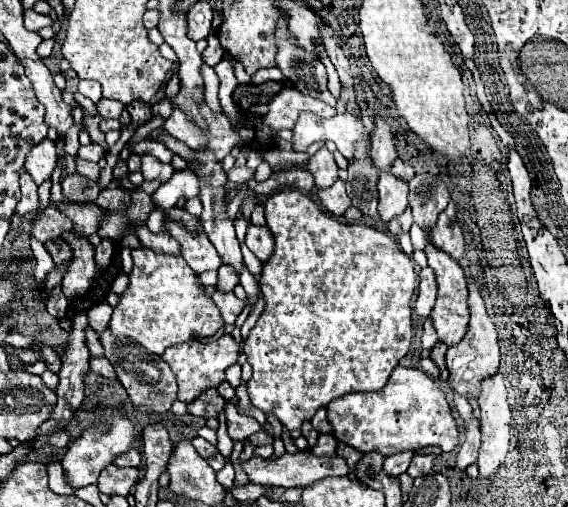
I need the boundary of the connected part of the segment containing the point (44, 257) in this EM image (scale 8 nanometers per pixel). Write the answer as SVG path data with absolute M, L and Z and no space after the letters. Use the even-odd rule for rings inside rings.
M32 239L30 241L32 245L32 253L34 253L34 259L36 259L36 267L34 267L34 277L32 277L32 285L36 289L40 289L40 281L44 281L44 275L54 267L54 261L50 257L50 253L46 251L44 245L38 243L38 239Z

